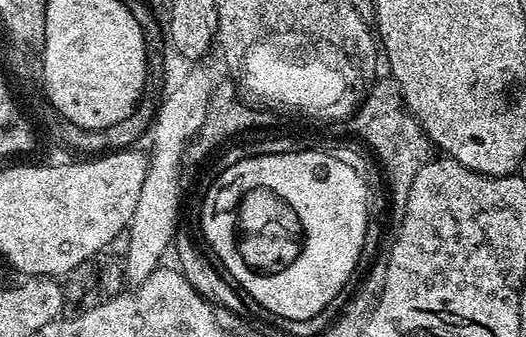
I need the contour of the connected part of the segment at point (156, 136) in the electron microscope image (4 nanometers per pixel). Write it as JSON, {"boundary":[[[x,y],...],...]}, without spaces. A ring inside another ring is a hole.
{"boundary":[[[176,88],[165,92],[157,108],[156,118],[150,129],[152,145],[148,148],[148,169],[143,178],[138,205],[135,206],[128,226],[128,249],[123,258],[125,282],[132,287],[140,285],[161,264],[164,251],[173,244],[179,228],[180,213],[180,165],[184,163],[184,150],[200,131],[204,119],[190,119],[184,105],[182,93]]]}

